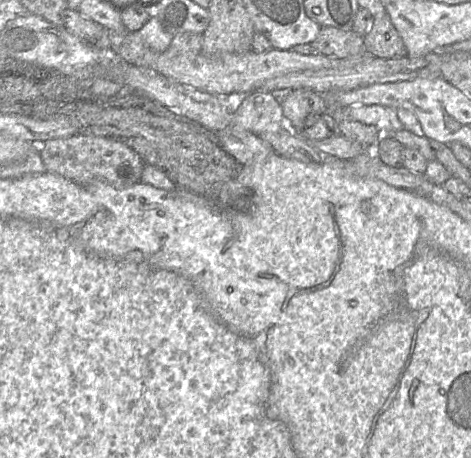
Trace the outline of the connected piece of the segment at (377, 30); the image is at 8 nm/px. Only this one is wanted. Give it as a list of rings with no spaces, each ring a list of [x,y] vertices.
[[[388,16],[374,17],[368,33],[363,37],[367,54],[382,59],[394,59],[406,56],[402,38]]]

